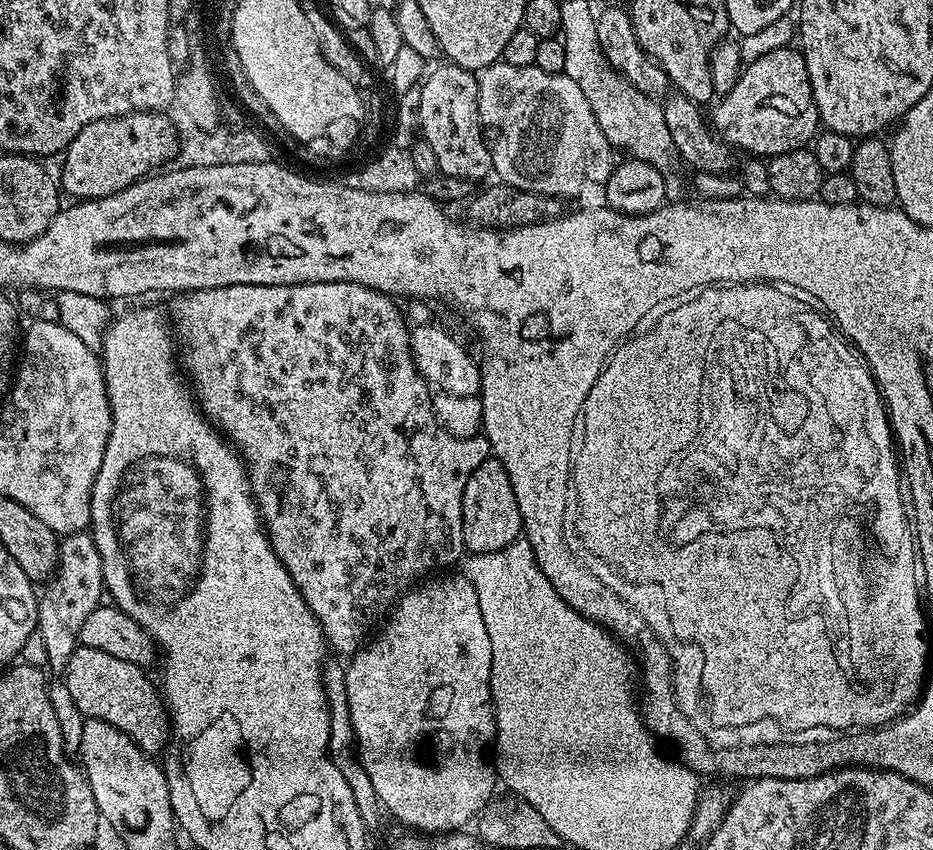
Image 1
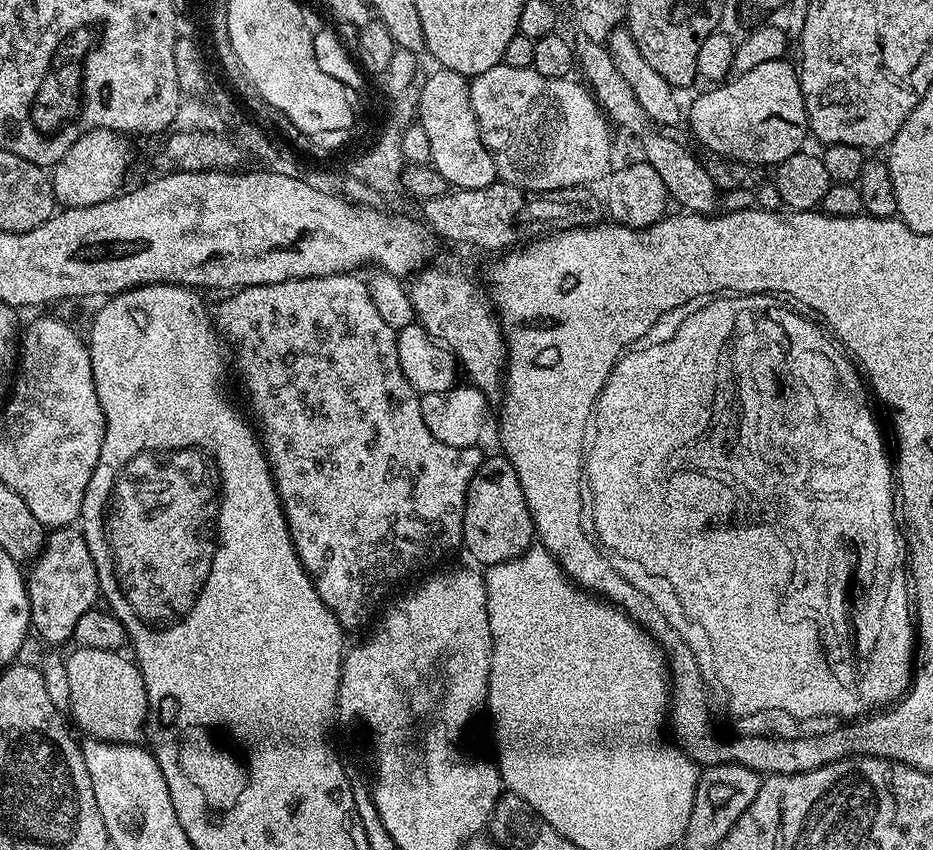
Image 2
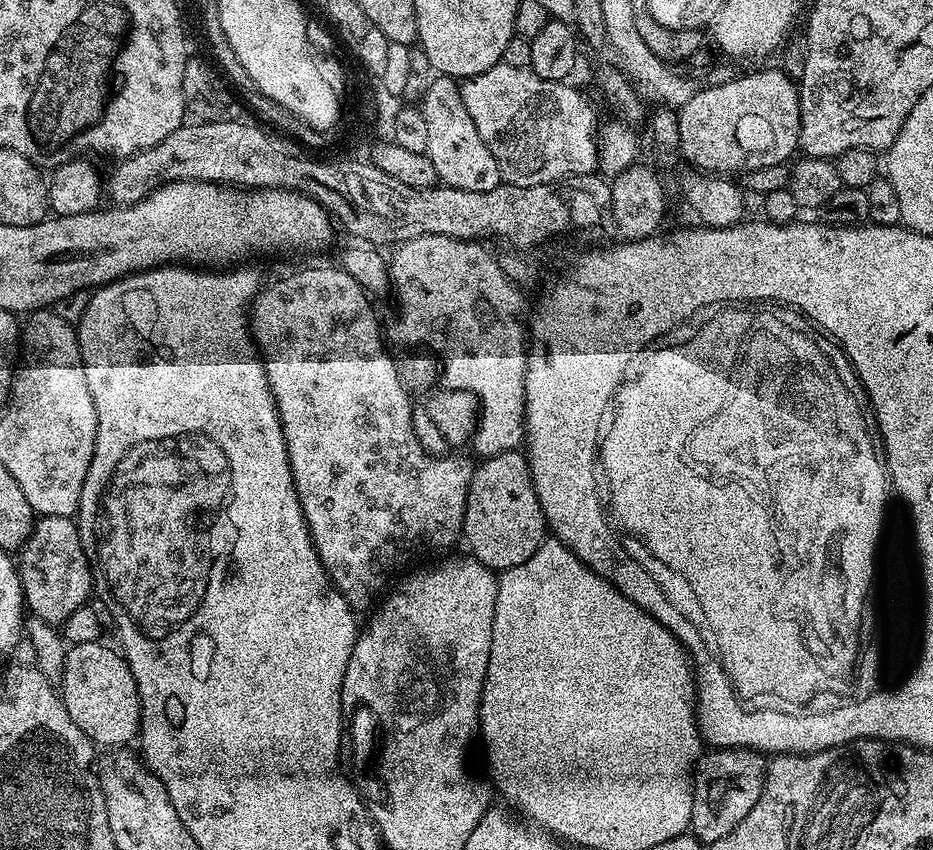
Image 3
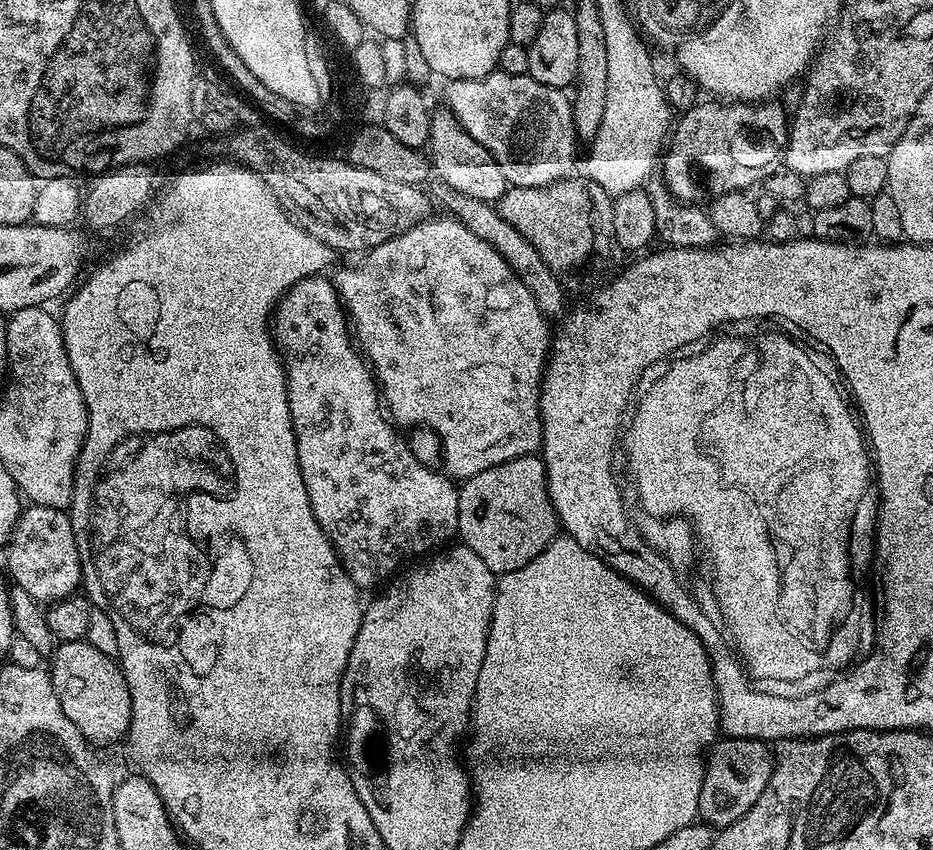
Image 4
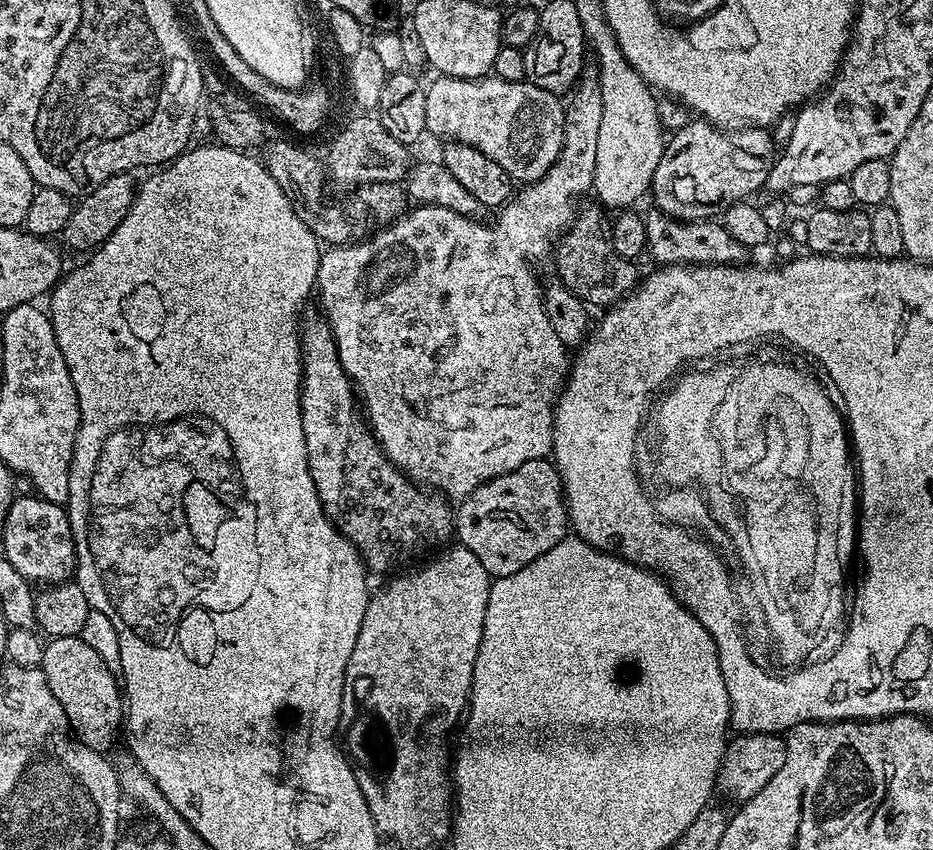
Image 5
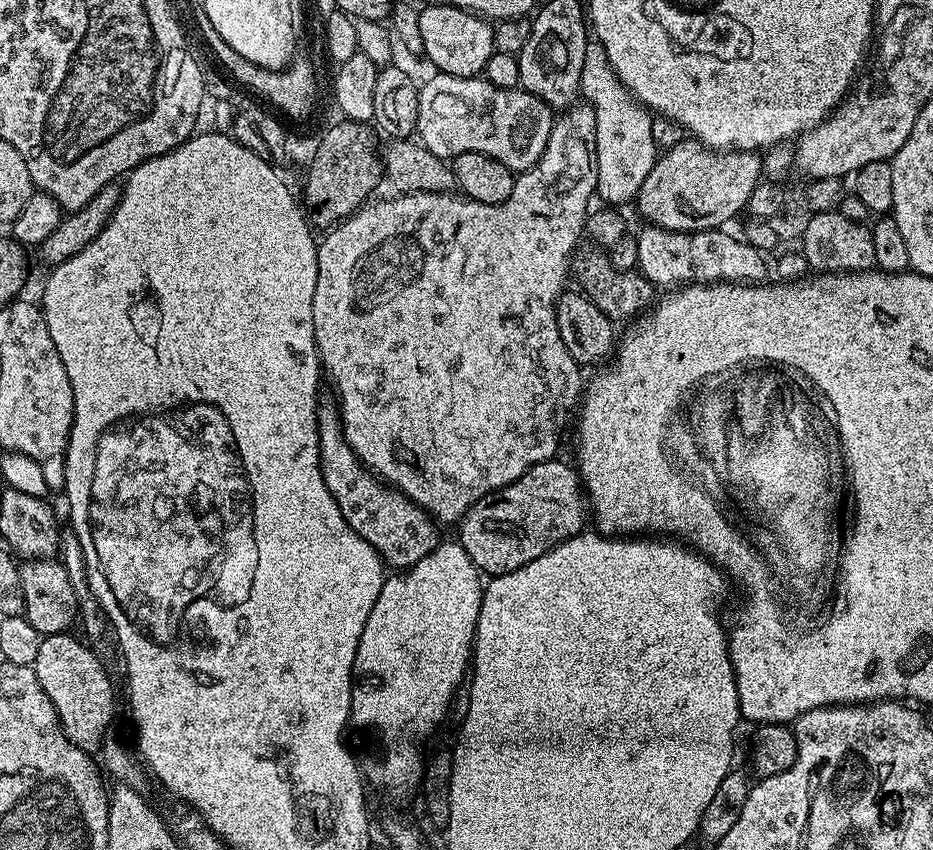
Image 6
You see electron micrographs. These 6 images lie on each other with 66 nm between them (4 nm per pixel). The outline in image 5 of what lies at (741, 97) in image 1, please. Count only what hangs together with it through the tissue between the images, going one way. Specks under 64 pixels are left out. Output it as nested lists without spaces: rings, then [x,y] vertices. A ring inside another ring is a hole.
[[[692,118],[688,124],[667,137],[664,153],[658,162],[658,170],[654,170],[650,189],[651,199],[656,199],[655,207],[676,220],[710,220],[719,217],[730,206],[741,203],[740,172],[744,172],[745,182],[752,184],[756,180],[756,172],[767,173],[770,167],[774,151],[772,152],[772,136],[768,132],[771,131],[764,126],[725,130],[723,127],[709,124],[703,118]]]

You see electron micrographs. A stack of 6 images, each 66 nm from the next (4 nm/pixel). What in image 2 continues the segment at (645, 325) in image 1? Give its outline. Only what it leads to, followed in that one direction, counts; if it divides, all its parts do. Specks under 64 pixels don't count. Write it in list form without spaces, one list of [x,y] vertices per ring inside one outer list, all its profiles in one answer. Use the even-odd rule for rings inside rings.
[[[774,286],[758,290],[756,288],[715,288],[712,292],[696,292],[696,296],[687,296],[686,299],[680,300],[680,304],[672,304],[672,308],[664,308],[664,312],[657,314],[648,323],[648,328],[640,332],[640,336],[632,336],[632,340],[628,340],[628,352],[648,352],[648,348],[660,348],[660,344],[672,344],[672,340],[676,340],[676,336],[684,332],[684,324],[688,324],[692,316],[700,316],[704,308],[712,308],[712,304],[724,304],[724,300],[756,300],[756,296],[760,296],[760,300],[772,300],[772,304],[780,308],[780,312],[788,312],[788,316],[796,316],[796,320],[804,320],[804,324],[812,324],[812,328],[816,328],[816,332],[820,332],[820,336],[824,336],[824,340],[832,344],[832,352],[836,352],[836,356],[840,356],[840,360],[844,360],[844,364],[852,368],[852,376],[856,376],[856,384],[860,384],[860,392],[864,392],[864,408],[868,408],[868,416],[872,416],[872,428],[876,428],[876,436],[880,436],[880,452],[884,452],[884,468],[888,468],[888,480],[894,486],[899,485],[898,429],[894,426],[894,414],[890,414],[890,405],[884,400],[884,396],[880,396],[880,388],[876,388],[876,383],[872,381],[872,372],[868,372],[864,360],[856,356],[856,348],[852,348],[852,344],[848,344],[848,340],[844,340],[844,336],[836,332],[836,324],[832,324],[832,320],[828,320],[828,316],[824,316],[820,308],[812,308],[808,300],[796,296],[796,292],[788,292],[788,288]]]

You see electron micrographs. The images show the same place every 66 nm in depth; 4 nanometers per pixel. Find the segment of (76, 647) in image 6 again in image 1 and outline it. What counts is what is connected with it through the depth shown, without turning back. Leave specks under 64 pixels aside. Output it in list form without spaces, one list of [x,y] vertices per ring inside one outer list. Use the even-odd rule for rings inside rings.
[[[80,646],[70,658],[62,679],[70,690],[70,698],[74,698],[74,706],[78,706],[85,718],[108,722],[122,730],[142,752],[163,753],[170,740],[170,713],[161,689],[152,685],[148,675],[145,669],[122,662],[122,658],[114,658],[114,654]]]

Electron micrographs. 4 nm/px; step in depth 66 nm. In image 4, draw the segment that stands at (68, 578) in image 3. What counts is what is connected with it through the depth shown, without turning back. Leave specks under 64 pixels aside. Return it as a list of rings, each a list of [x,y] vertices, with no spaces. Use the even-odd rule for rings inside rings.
[[[29,503],[21,511],[18,522],[14,526],[12,536],[8,539],[6,545],[4,560],[8,563],[8,572],[12,575],[10,578],[12,584],[22,586],[30,598],[39,600],[41,605],[51,606],[58,600],[65,600],[67,596],[73,595],[80,584],[80,579],[86,572],[86,565],[80,555],[80,547],[74,534],[71,515],[63,508],[51,508],[41,504]]]

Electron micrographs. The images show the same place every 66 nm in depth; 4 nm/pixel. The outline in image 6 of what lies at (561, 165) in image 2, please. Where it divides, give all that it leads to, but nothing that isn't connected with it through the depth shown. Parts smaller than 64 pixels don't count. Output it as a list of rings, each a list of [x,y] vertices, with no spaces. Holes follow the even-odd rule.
[[[445,72],[432,74],[425,84],[419,85],[418,122],[415,135],[430,154],[451,161],[458,154],[477,152],[486,154],[502,166],[506,166],[519,174],[527,168],[533,168],[542,158],[542,150],[546,150],[546,142],[550,142],[550,130],[554,119],[554,110],[542,98],[525,92],[523,88],[499,88],[480,76],[451,76]]]

